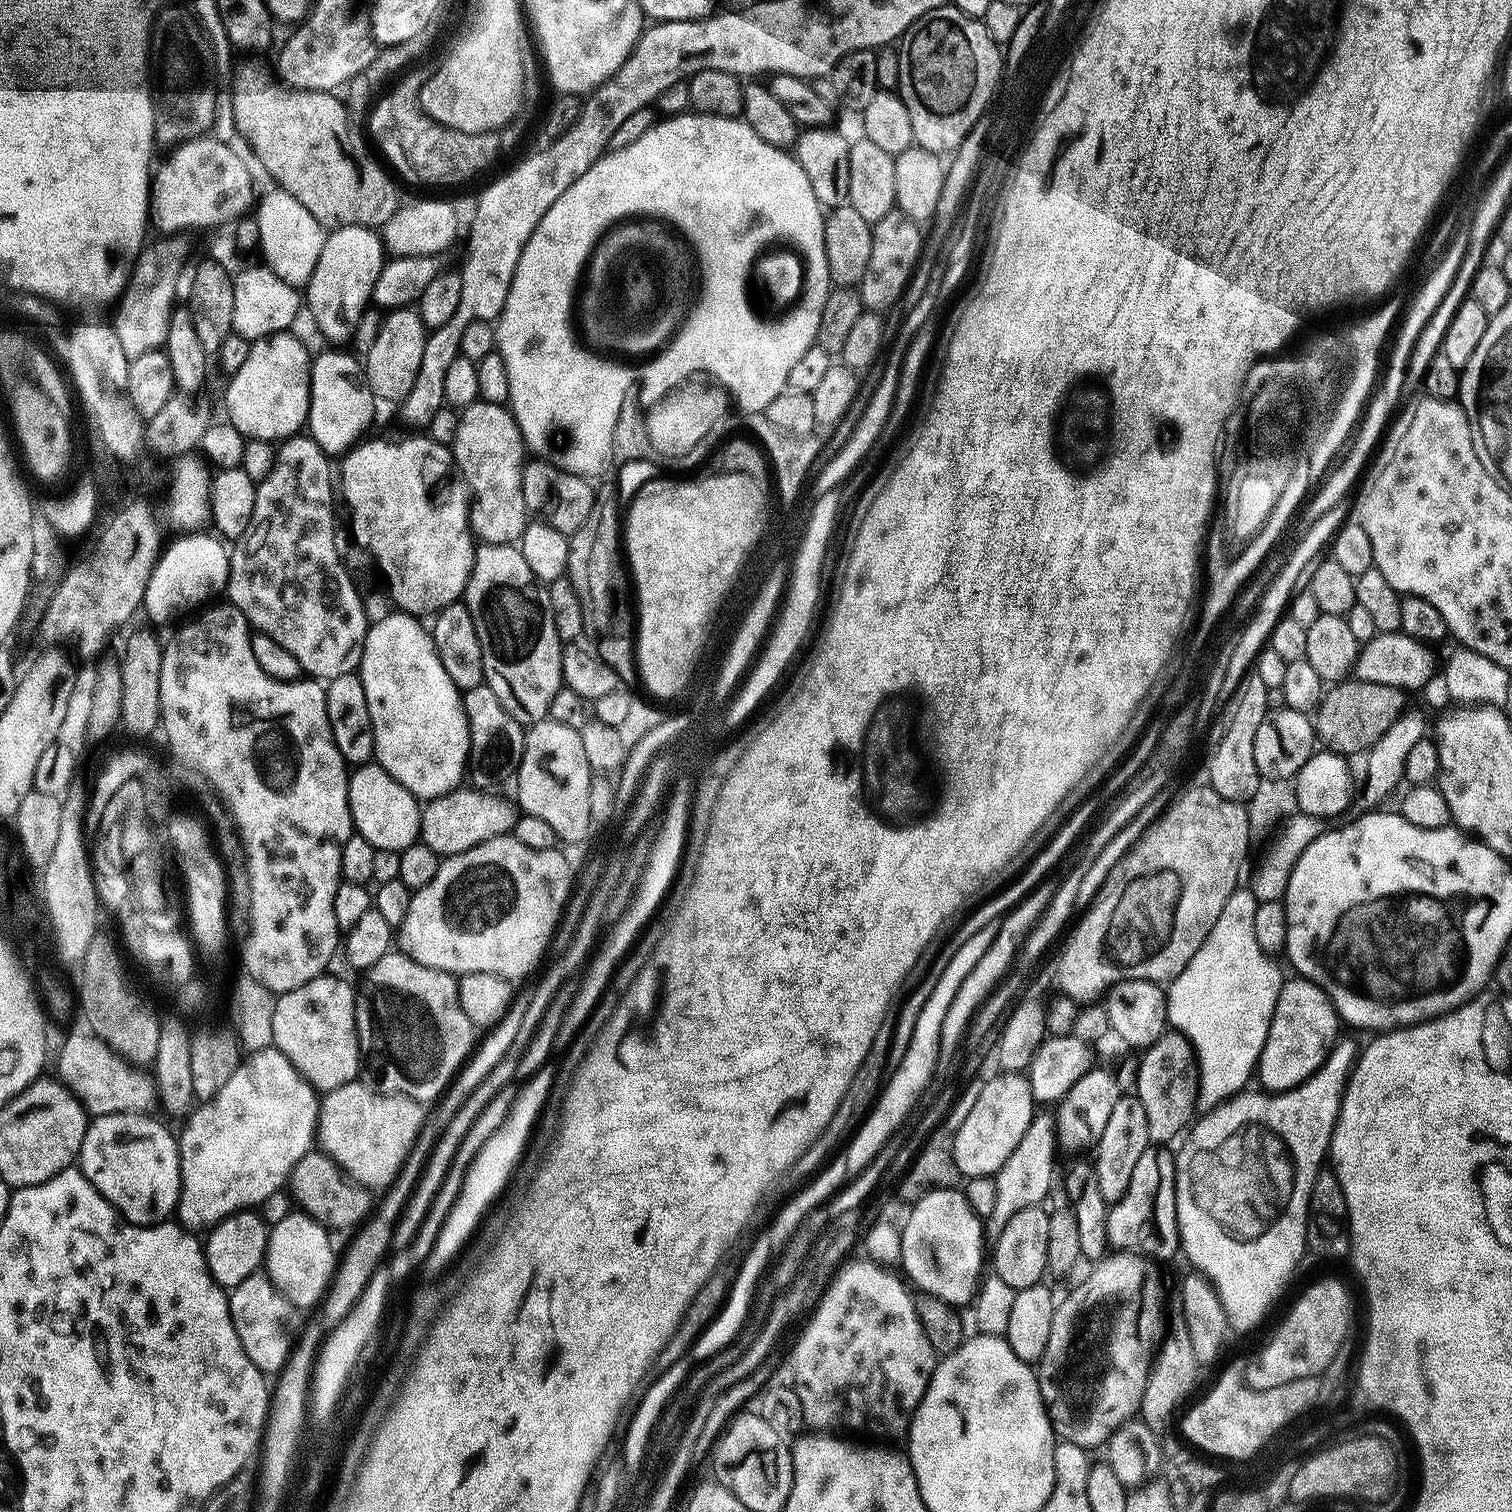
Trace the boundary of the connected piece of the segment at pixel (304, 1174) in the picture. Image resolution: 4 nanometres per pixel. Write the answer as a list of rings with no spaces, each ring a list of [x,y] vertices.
[[[310,1150],[292,1168],[286,1185],[295,1207],[307,1216],[323,1224],[329,1230],[352,1228],[364,1224],[374,1208],[369,1189],[348,1179],[340,1168],[324,1155],[323,1151]]]

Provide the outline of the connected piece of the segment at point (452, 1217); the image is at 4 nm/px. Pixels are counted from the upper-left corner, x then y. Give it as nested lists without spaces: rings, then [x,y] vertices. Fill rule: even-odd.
[[[536,1078],[529,1079],[524,1083],[526,1085],[522,1084],[517,1089],[517,1094],[501,1126],[488,1137],[471,1161],[459,1194],[449,1210],[439,1234],[437,1234],[431,1252],[423,1262],[423,1269],[428,1275],[434,1276],[442,1273],[456,1254],[465,1249],[465,1246],[479,1229],[478,1224],[486,1208],[501,1192],[510,1172],[510,1168],[506,1164],[512,1161],[525,1146],[530,1130],[544,1106],[548,1094],[547,1086],[539,1084],[537,1080]]]

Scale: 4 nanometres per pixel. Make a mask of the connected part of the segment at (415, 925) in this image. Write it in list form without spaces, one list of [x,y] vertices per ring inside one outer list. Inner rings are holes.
[[[509,834],[498,838],[490,838],[462,854],[443,857],[438,866],[438,874],[434,874],[434,878],[430,882],[426,882],[426,886],[413,891],[410,910],[406,910],[406,918],[401,922],[398,929],[399,951],[422,966],[430,966],[434,970],[442,970],[453,974],[481,972],[482,974],[501,976],[503,980],[509,982],[517,982],[516,980],[522,979],[523,976],[530,975],[539,966],[544,951],[546,953],[549,951],[553,933],[557,931],[557,925],[564,913],[564,905],[573,890],[574,873],[572,874],[572,868],[568,865],[567,858],[560,851],[559,847],[550,850],[530,850],[530,846],[522,846],[522,842],[518,842],[515,836]]]

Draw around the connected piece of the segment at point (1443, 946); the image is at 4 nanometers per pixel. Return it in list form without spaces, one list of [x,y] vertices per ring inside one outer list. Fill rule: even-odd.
[[[1368,810],[1365,816],[1357,818],[1353,824],[1348,824],[1345,828],[1332,828],[1324,830],[1316,840],[1310,842],[1306,846],[1305,852],[1298,858],[1297,864],[1290,874],[1288,888],[1284,892],[1282,903],[1285,910],[1285,942],[1283,951],[1288,954],[1288,960],[1297,968],[1299,975],[1305,980],[1314,982],[1326,993],[1332,1000],[1332,1005],[1336,1008],[1341,1021],[1345,1025],[1353,1024],[1356,1028],[1369,1028],[1372,1034],[1383,1034],[1393,1030],[1406,1030],[1411,1024],[1423,1024],[1425,1020],[1433,1020],[1439,1016],[1445,1016],[1448,1012],[1453,1012],[1456,1008],[1461,1008],[1464,1003],[1460,1000],[1460,996],[1468,999],[1468,980],[1489,980],[1493,979],[1497,964],[1488,964],[1488,960],[1492,960],[1492,856],[1496,852],[1493,848],[1489,848],[1483,840],[1473,838],[1471,835],[1465,834],[1461,829],[1455,826],[1439,828],[1438,830],[1422,830],[1422,826],[1414,826],[1412,822],[1406,822],[1406,818],[1400,815],[1399,811],[1380,812],[1384,810]]]

